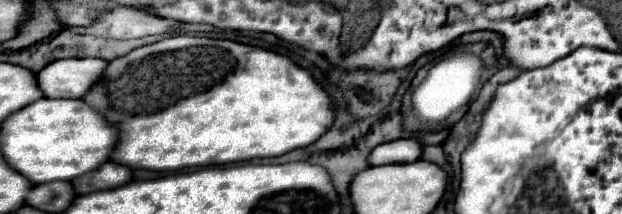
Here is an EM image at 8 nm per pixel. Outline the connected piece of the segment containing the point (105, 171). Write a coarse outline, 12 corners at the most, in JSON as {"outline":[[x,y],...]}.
{"outline":[[103,163],[99,169],[75,177],[77,195],[121,187],[133,171],[123,165]]}

